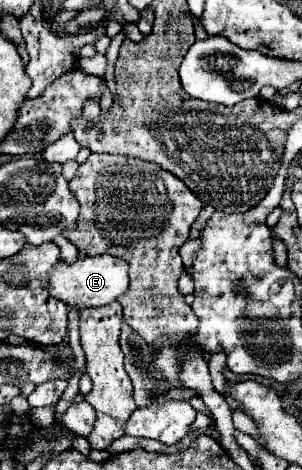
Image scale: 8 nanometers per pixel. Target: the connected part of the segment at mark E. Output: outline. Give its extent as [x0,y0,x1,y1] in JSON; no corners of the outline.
[50,255,130,307]

